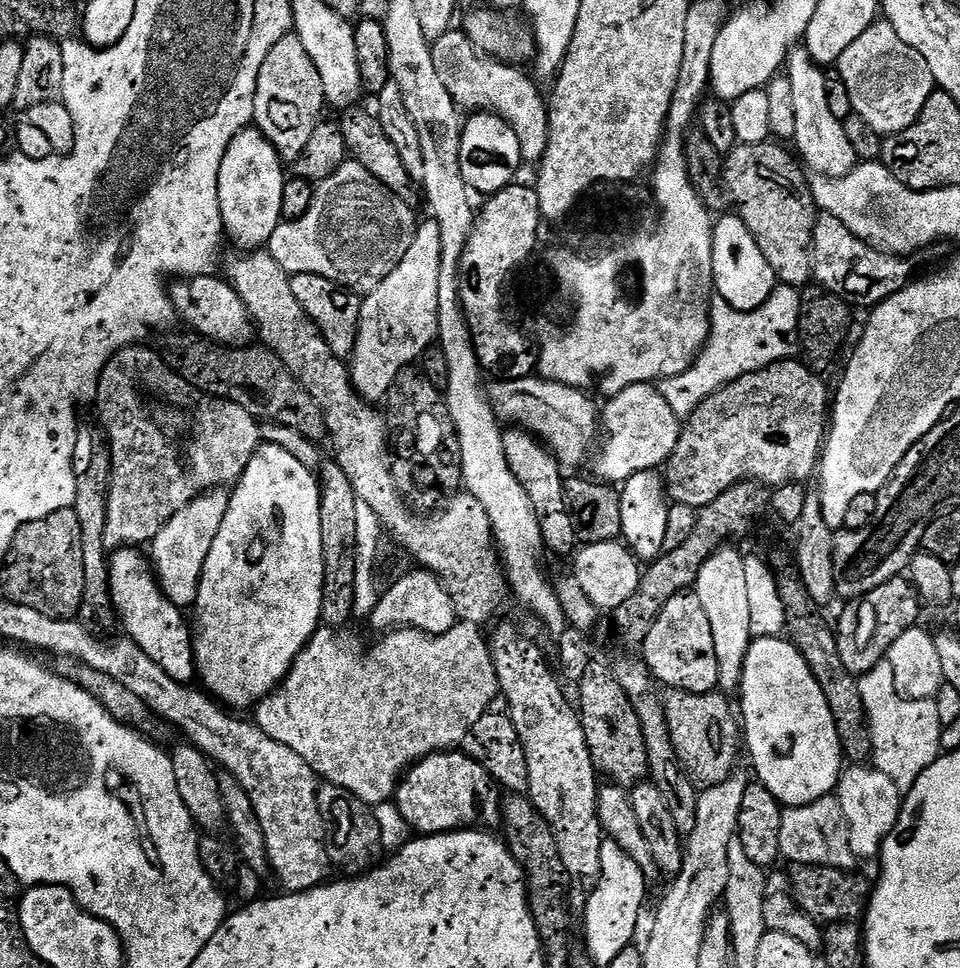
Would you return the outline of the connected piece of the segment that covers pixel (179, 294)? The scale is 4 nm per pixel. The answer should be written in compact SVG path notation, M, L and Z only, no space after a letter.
M219 275L193 276L181 279L171 285L170 295L172 306L177 317L185 320L191 331L201 335L205 340L213 340L216 344L225 346L244 346L253 339L254 325L248 315L244 303L227 279Z

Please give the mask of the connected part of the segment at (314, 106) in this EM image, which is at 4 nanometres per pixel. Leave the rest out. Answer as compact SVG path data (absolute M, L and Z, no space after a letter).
M289 34L274 42L274 50L266 54L266 62L262 62L262 70L258 70L252 119L254 127L272 144L281 161L294 162L298 154L302 154L306 142L310 142L310 134L322 123L320 115L324 108L322 78L318 70L314 70L314 62L310 62L300 39Z

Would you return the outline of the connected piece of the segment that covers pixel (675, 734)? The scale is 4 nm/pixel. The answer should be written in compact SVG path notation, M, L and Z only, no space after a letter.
M672 690L667 695L663 697L662 705L680 767L687 772L688 779L697 785L722 783L732 775L737 767L736 755L742 752L742 732L733 705L731 708L724 704L725 697L719 691L699 696L693 692Z

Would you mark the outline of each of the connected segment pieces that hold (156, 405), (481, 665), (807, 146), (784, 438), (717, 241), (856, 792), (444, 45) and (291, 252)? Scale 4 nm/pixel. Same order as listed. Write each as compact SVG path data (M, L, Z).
M133 346L124 348L117 352L115 356L110 358L108 365L102 370L100 381L96 387L96 395L94 403L100 410L100 424L104 427L103 435L113 441L115 445L116 468L115 479L112 487L111 507L106 509L106 526L105 526L105 549L115 550L119 548L133 548L147 545L156 537L158 530L162 530L162 526L166 526L166 522L170 522L170 518L174 518L174 514L178 514L178 510L182 510L186 506L190 506L190 502L194 502L199 496L206 492L223 489L225 486L235 485L240 479L240 475L246 470L246 466L250 462L250 458L254 455L257 448L262 443L260 437L261 425L250 414L246 414L246 410L242 410L242 406L234 406L234 402L229 400L218 400L214 396L206 396L197 394L192 390L183 390L179 392L176 389L178 385L178 377L167 363L156 352L144 348L148 346Z
M463 622L456 623L453 628L443 632L441 636L430 636L426 632L413 633L407 628L398 628L389 631L376 645L372 652L364 652L364 644L349 630L333 630L327 626L317 628L316 633L310 638L310 642L300 651L298 658L292 664L292 669L288 671L288 676L282 681L282 686L275 692L271 692L264 700L261 700L254 709L254 723L257 728L261 728L274 742L282 742L282 746L290 746L302 762L306 762L312 771L316 773L321 781L338 786L350 794L354 794L364 804L375 806L377 804L389 803L396 795L396 785L400 783L401 776L417 764L419 760L424 760L428 756L433 756L436 752L447 752L463 745L466 734L478 718L490 706L490 702L497 699L500 687L496 681L496 673L490 670L490 656L486 651L485 641L480 640L480 636L475 627Z
M803 46L793 47L786 61L786 75L790 82L790 94L794 100L794 145L799 159L816 171L820 178L845 176L856 167L858 161L854 154L854 146L846 139L846 130L841 120L830 114L830 106L826 103L826 86L828 80L821 67L811 60Z
M779 360L762 370L754 370L722 386L722 390L710 394L710 398L706 398L692 411L681 427L678 446L674 446L667 464L662 468L667 498L671 503L699 510L709 506L720 494L743 480L775 486L804 482L811 472L813 475L826 439L826 409L830 398L816 381L812 373L815 371L807 363L797 360Z
M724 214L712 225L712 283L717 297L739 312L758 310L777 286L774 270L766 262L754 234L746 230L739 214Z
M848 766L841 771L838 785L838 799L844 815L844 822L848 827L848 841L853 857L864 860L879 857L880 845L892 833L892 828L898 822L900 805L902 803L902 790L886 774L882 774L875 766Z
M449 30L431 45L437 75L456 106L466 112L490 111L503 118L518 138L521 161L539 163L549 142L549 124L547 101L542 98L537 86L516 69L519 67L476 53L463 31Z
M345 162L330 174L330 178L319 181L315 185L310 210L297 220L284 220L274 230L268 240L266 251L278 262L278 266L292 276L314 274L322 278L330 278L330 282L341 284L348 291L357 294L372 292L402 262L406 250L410 250L414 223L412 224L412 208L403 196L391 192L366 166L355 162Z

